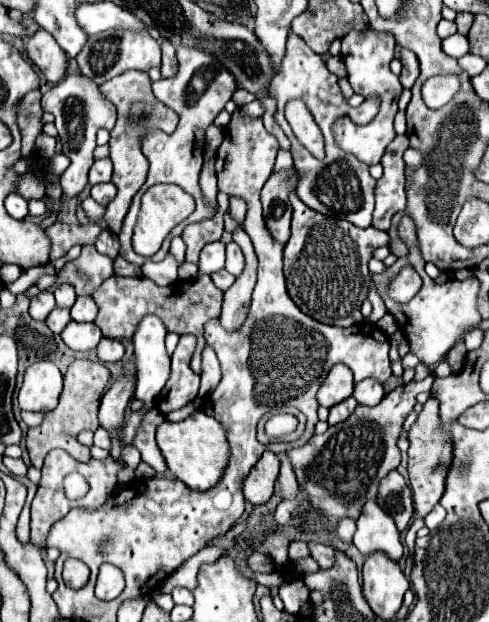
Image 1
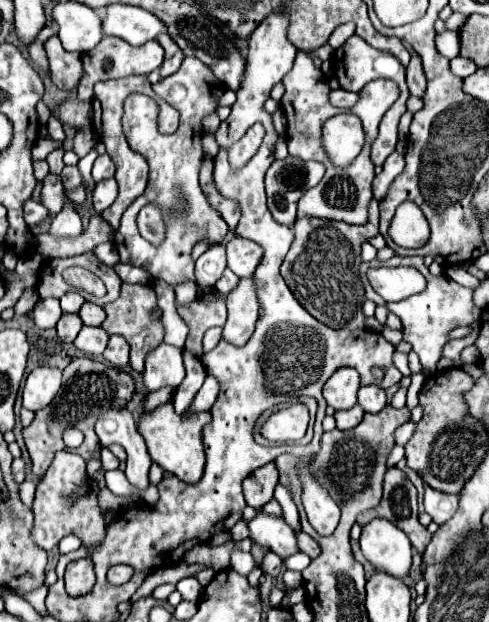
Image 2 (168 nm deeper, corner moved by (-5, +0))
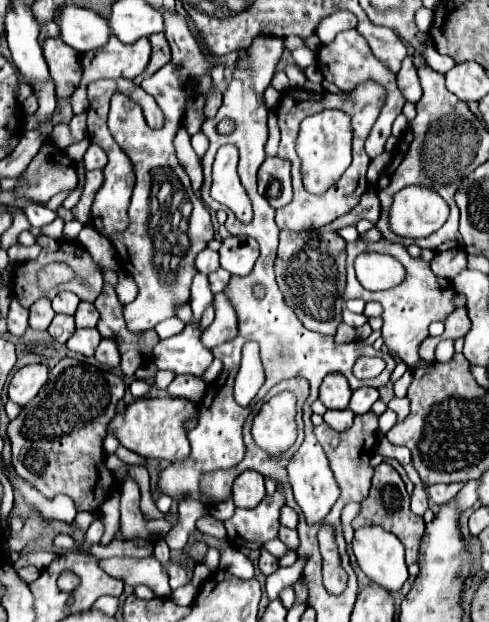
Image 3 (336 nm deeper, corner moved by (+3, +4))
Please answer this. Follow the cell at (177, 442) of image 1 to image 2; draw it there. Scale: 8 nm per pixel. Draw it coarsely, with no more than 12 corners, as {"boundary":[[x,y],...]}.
{"boundary":[[170,403],[144,413],[138,431],[154,463],[198,483],[210,413],[182,419]]}

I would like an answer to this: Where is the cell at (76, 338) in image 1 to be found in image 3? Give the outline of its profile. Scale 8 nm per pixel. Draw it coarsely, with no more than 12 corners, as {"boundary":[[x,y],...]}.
{"boundary":[[76,329],[68,339],[70,351],[94,355],[102,335],[98,329]]}

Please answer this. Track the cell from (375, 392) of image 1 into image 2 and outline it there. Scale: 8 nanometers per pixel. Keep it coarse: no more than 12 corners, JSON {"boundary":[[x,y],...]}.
{"boundary":[[364,385],[358,403],[366,413],[386,407],[386,393],[378,385]]}

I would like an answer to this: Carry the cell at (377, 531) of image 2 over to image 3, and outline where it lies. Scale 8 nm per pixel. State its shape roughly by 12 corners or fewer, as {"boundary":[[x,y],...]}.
{"boundary":[[376,525],[354,531],[352,549],[372,583],[406,583],[404,547]]}

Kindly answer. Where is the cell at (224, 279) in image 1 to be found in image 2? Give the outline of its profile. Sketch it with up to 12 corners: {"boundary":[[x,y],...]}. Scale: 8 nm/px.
{"boundary":[[230,269],[218,279],[216,289],[222,295],[238,285],[240,277],[234,275]]}

